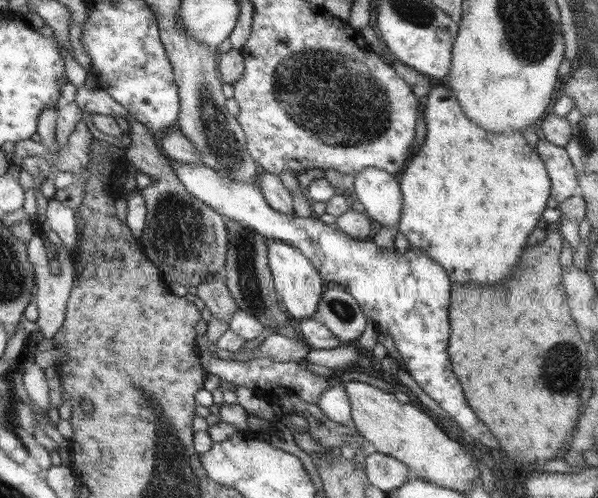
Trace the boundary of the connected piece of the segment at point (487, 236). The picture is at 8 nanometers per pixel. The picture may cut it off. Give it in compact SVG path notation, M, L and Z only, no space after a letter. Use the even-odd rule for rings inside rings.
M441 85L431 86L433 89L425 97L425 121L427 121L427 137L425 143L417 155L409 159L409 165L401 174L401 190L404 191L404 214L401 215L399 223L399 232L403 233L409 240L410 247L421 249L425 255L435 259L448 272L449 279L452 283L477 283L477 285L497 285L505 281L513 271L515 265L519 263L521 253L528 247L529 235L537 227L543 211L547 209L547 199L549 199L549 187L552 187L552 181L547 177L547 165L540 158L539 152L535 147L531 147L523 137L521 131L509 131L508 133L489 133L481 129L480 124L475 125L471 119L465 117L464 109L453 91Z

